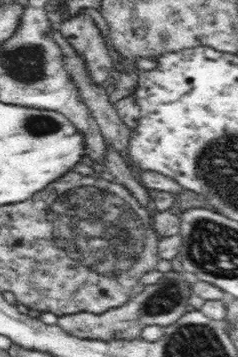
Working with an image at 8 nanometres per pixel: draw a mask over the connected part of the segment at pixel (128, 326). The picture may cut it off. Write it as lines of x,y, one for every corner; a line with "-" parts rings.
171,269
168,272
164,272
163,276
159,278
155,284
149,284
145,286
145,289
138,295
131,296
131,298
119,308
108,310
103,314
93,314
91,312
79,312
71,315
65,315
58,317
57,325
63,329
63,331
82,339
97,339
97,340
109,340
110,338
117,337
117,339
134,339
140,336
144,326
157,325
164,327
173,324
180,316
183,316
187,311
189,298
193,295
192,285
198,281
198,279
187,271
176,272

